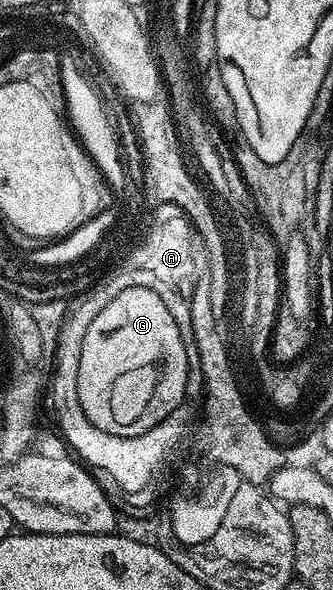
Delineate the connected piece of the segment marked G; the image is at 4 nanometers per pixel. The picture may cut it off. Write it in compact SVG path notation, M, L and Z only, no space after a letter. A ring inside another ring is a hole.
M148 288L122 290L119 296L114 298L114 302L106 306L106 310L98 314L98 318L94 318L94 322L90 323L90 328L86 331L86 338L82 345L82 354L74 364L74 371L78 374L78 398L86 418L90 418L90 422L94 422L94 426L98 426L98 430L106 430L106 434L147 437L146 434L151 428L158 427L180 403L185 403L184 391L190 383L190 376L188 376L188 352L190 356L190 348L188 344L187 348L184 342L186 342L186 336L175 325L173 315L166 310L166 305L161 298L158 298L158 294Z

